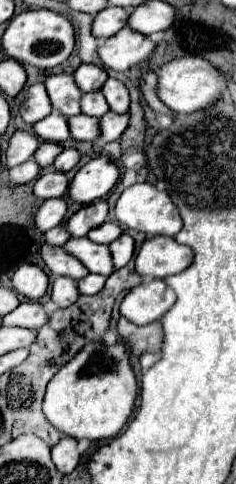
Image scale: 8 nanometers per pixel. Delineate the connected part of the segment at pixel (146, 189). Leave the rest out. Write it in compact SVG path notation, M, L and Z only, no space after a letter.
M151 183L127 187L115 205L115 215L121 225L147 235L175 237L181 231L179 209L167 191L159 191Z

